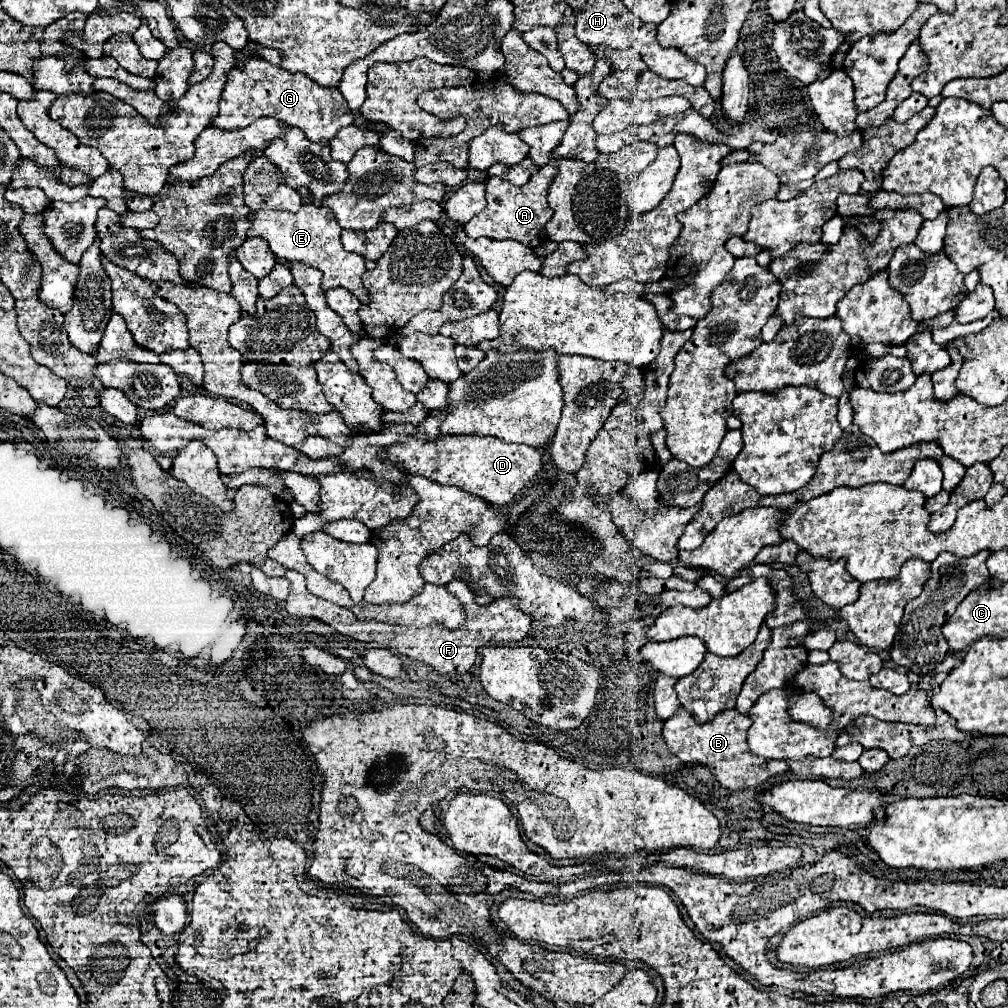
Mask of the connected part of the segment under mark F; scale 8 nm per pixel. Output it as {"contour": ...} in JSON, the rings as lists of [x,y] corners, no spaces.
{"contour":[[[287,570],[285,578],[291,582],[291,592],[285,602],[285,608],[291,616],[317,618],[317,620],[333,626],[341,634],[349,634],[351,638],[361,640],[361,642],[379,642],[379,644],[383,644],[383,648],[389,648],[395,654],[403,654],[413,660],[419,660],[419,662],[435,668],[441,674],[467,672],[473,666],[477,650],[481,646],[503,646],[509,642],[519,642],[529,634],[531,622],[533,622],[531,616],[527,616],[525,612],[519,612],[519,608],[515,608],[515,600],[503,598],[503,600],[495,600],[489,606],[475,604],[473,592],[469,590],[469,586],[463,580],[451,580],[451,584],[447,584],[447,590],[459,598],[459,602],[465,610],[463,628],[449,630],[449,628],[443,628],[443,624],[393,626],[393,624],[385,624],[385,622],[377,622],[377,620],[359,620],[359,618],[355,618],[355,614],[351,614],[351,610],[347,610],[343,606],[335,606],[333,602],[327,602],[323,598],[309,594],[305,590],[305,578],[299,572]]]}

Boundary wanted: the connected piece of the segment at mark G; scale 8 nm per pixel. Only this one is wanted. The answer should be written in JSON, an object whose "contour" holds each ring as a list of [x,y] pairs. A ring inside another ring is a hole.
{"contour":[[[251,56],[243,62],[243,68],[233,66],[227,74],[227,84],[219,102],[219,114],[211,124],[217,128],[237,130],[253,124],[261,116],[273,116],[289,126],[301,128],[305,136],[317,144],[329,144],[339,128],[355,122],[355,114],[347,108],[339,88],[319,86],[303,74],[291,74],[263,58]]]}

